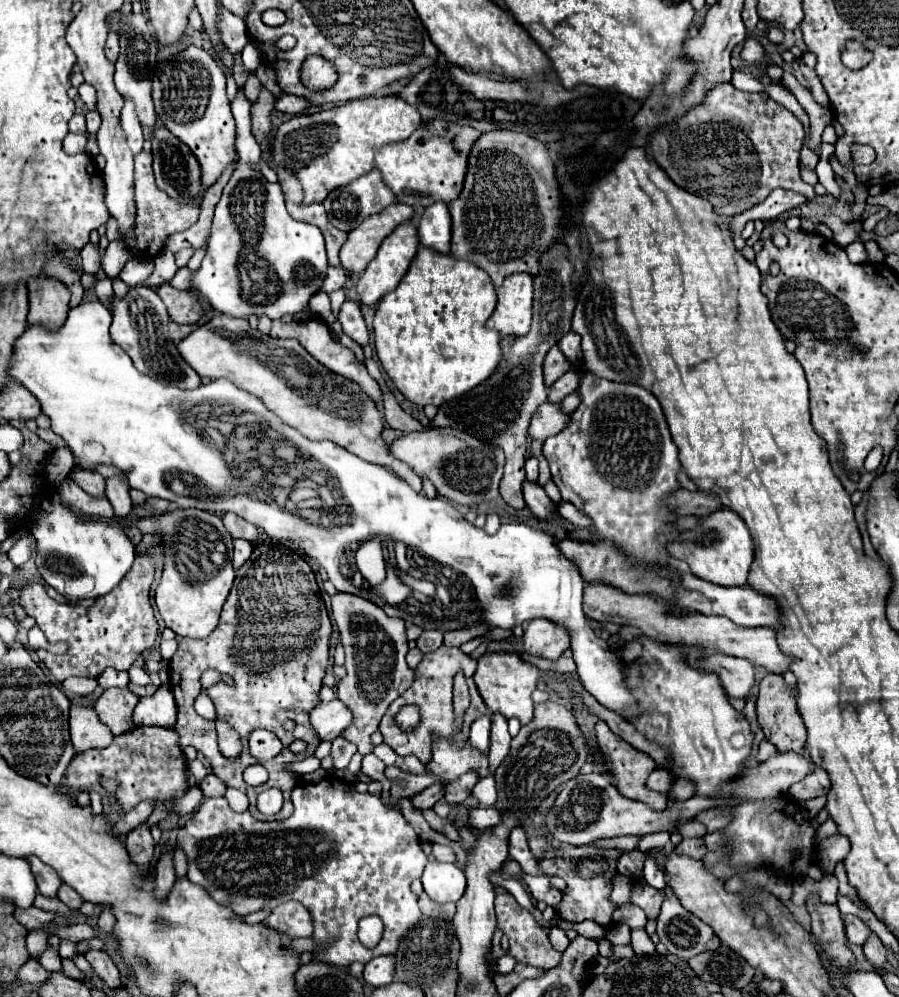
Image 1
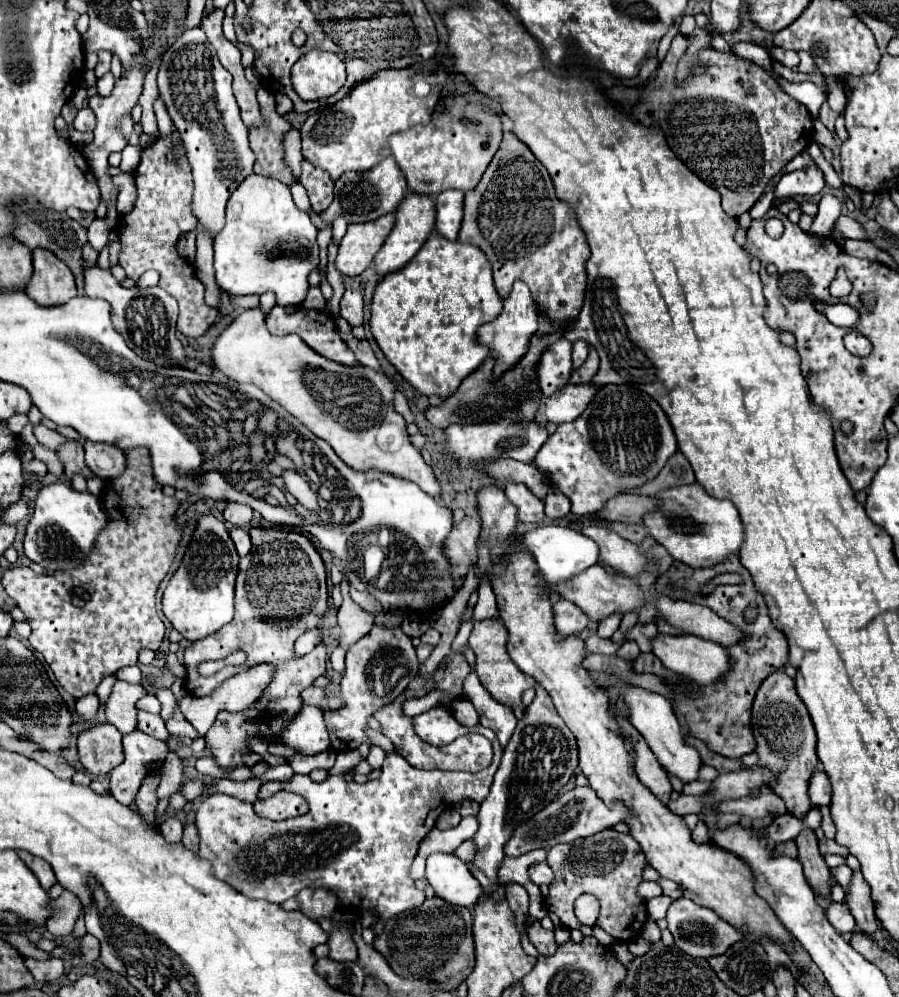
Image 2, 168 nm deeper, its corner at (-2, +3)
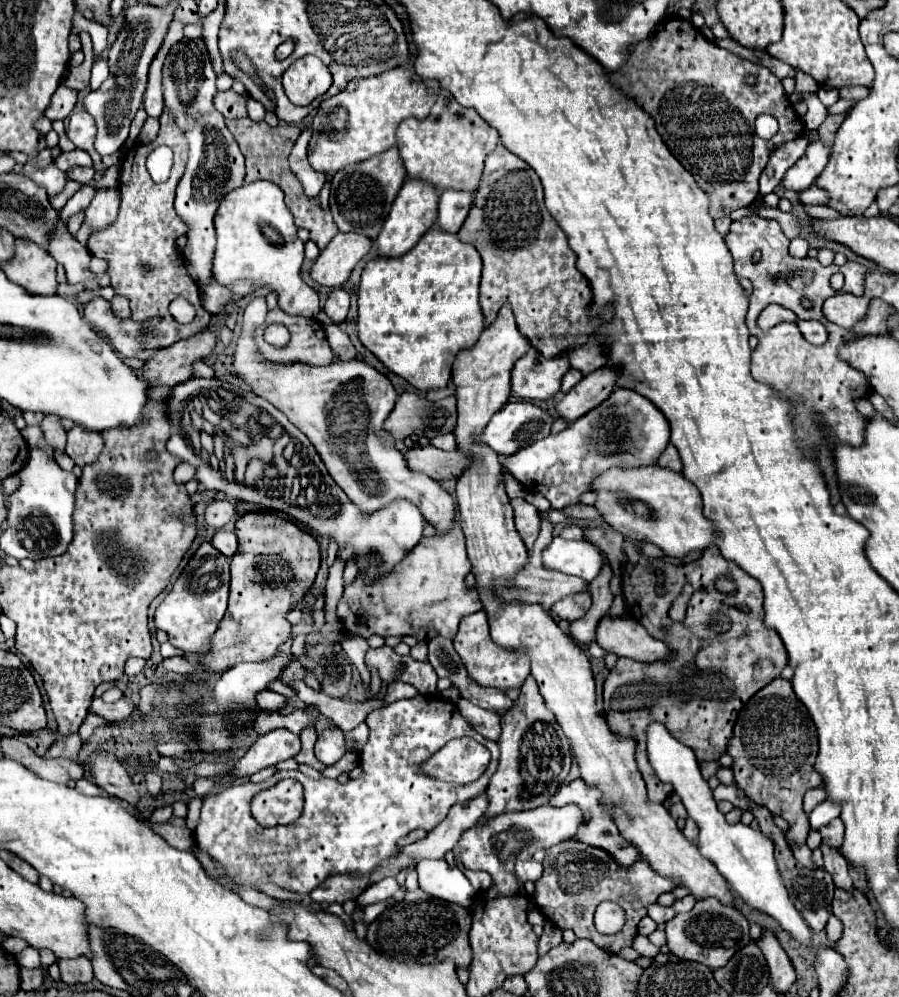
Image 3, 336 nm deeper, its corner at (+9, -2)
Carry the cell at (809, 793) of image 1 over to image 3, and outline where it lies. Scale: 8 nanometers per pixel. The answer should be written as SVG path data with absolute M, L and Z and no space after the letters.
M814 787L814 789L808 789L806 795L804 795L804 811L810 813L816 805L820 805L822 801L826 799L826 791L822 787Z

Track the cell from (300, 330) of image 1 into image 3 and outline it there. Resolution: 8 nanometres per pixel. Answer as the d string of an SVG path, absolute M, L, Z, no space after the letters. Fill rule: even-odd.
M280 307L268 311L266 323L256 331L256 343L264 357L276 363L284 363L294 357L300 357L300 363L306 365L330 365L334 361L334 353L324 335L324 327L316 319L288 315ZM272 323L280 323L290 329L290 351L278 351L264 341L264 329Z

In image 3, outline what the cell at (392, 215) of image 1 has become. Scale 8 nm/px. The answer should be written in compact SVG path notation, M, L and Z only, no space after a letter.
M338 233L314 261L310 277L326 287L340 287L348 281L352 269L370 251L372 239L360 233Z

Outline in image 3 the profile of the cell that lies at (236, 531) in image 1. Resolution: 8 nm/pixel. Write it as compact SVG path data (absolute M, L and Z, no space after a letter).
M222 499L222 501L212 501L206 509L206 523L210 527L216 527L216 529L222 529L226 527L230 521L234 521L236 517L236 509L230 501Z

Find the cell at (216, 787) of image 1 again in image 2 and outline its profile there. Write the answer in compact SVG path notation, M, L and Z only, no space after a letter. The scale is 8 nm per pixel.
M187 780L187 782L181 786L179 792L191 802L191 800L195 800L197 796L201 796L203 790L205 790L205 786L203 786L199 780Z

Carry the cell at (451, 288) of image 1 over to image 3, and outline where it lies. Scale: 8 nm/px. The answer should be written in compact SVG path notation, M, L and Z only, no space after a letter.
M432 227L428 233L424 233L424 237L416 243L416 247L412 251L408 251L402 257L396 259L374 259L364 267L362 273L362 281L360 281L360 293L358 293L358 337L362 341L362 345L372 351L392 373L396 373L398 377L406 379L412 387L420 389L420 391L430 391L430 389L444 389L452 377L452 363L454 363L454 355L458 353L458 349L470 347L474 345L474 341L478 341L480 333L484 331L484 313L480 309L480 301L478 301L478 283L480 283L480 271L482 271L482 261L478 251L468 245L458 241L456 235L452 233L442 233L438 227Z

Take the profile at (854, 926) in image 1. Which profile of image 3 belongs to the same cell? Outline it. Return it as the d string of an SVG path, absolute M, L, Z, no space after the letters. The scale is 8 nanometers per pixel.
M812 909L812 911L804 911L802 917L806 919L806 923L808 923L814 931L824 931L826 921L828 921L828 911L826 911L826 909Z

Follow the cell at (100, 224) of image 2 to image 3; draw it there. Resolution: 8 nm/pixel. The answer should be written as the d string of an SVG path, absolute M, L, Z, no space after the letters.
M100 189L92 203L88 205L84 217L84 223L90 227L90 233L102 231L108 225L112 225L116 221L118 205L120 205L118 189Z

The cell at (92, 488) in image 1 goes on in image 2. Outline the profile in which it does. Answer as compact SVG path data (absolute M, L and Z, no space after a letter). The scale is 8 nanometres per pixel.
M67 440L65 444L61 444L61 446L57 448L57 458L61 460L67 478L71 478L73 474L83 474L85 478L93 476L93 472L85 466L83 444L81 444L81 442L77 442L77 440Z

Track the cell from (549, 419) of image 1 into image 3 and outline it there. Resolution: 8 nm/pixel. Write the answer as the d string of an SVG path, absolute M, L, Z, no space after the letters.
M602 367L590 375L586 375L578 385L574 385L568 393L562 395L560 401L556 401L556 413L566 421L572 423L588 409L594 409L606 399L614 389L614 373L610 369Z

